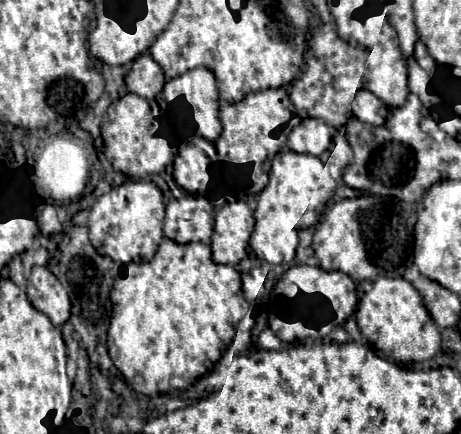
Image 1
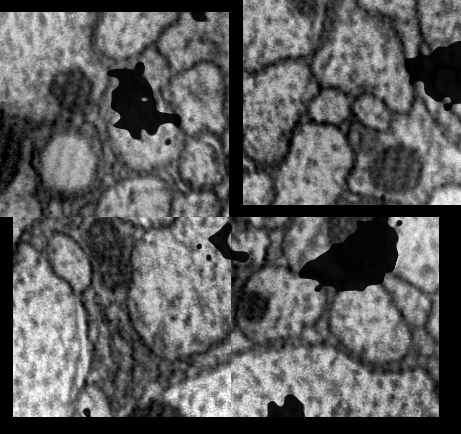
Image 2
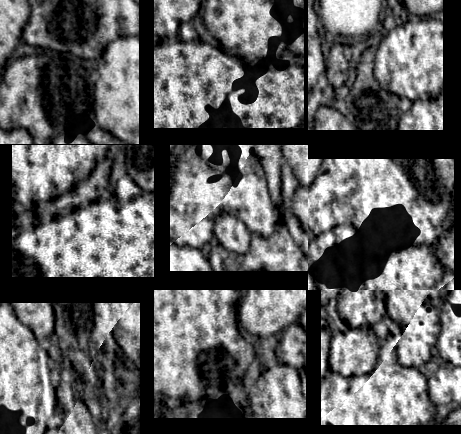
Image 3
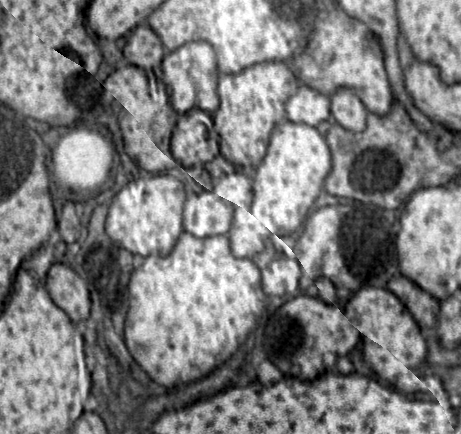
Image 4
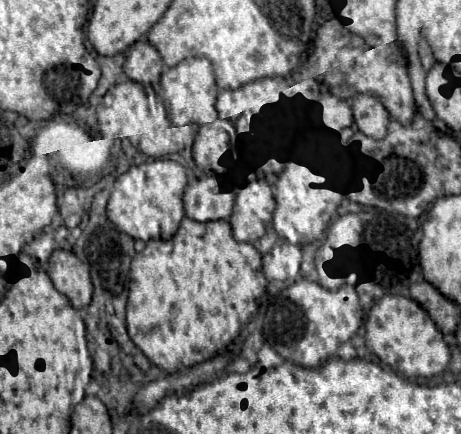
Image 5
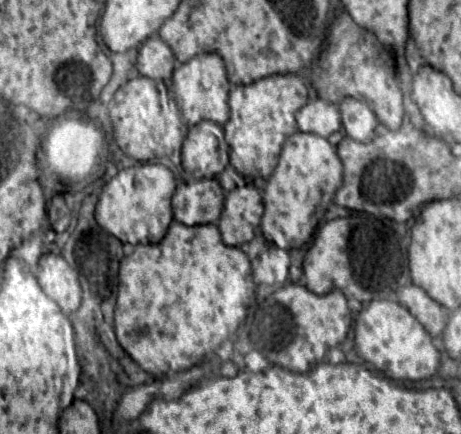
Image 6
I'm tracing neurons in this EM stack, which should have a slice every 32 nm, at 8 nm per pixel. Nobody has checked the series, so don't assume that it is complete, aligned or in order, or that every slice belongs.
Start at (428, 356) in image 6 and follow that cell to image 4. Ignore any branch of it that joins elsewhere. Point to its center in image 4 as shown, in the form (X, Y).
(376, 324)

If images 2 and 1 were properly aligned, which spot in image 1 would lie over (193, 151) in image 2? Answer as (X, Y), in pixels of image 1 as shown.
(187, 158)

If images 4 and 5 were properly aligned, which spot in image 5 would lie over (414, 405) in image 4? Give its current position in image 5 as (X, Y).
(416, 390)

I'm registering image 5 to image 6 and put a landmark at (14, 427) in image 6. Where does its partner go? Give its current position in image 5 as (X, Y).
(26, 423)

